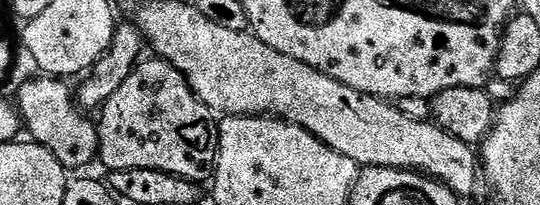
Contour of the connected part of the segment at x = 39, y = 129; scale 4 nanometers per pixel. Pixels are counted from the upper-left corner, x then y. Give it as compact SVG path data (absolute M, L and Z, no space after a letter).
M36 76L21 88L18 109L23 125L30 133L31 141L39 142L54 156L59 158L65 168L75 172L79 166L88 166L97 161L100 153L100 141L96 131L97 123L92 122L87 113L78 105L77 99L68 91L67 81L51 76Z

